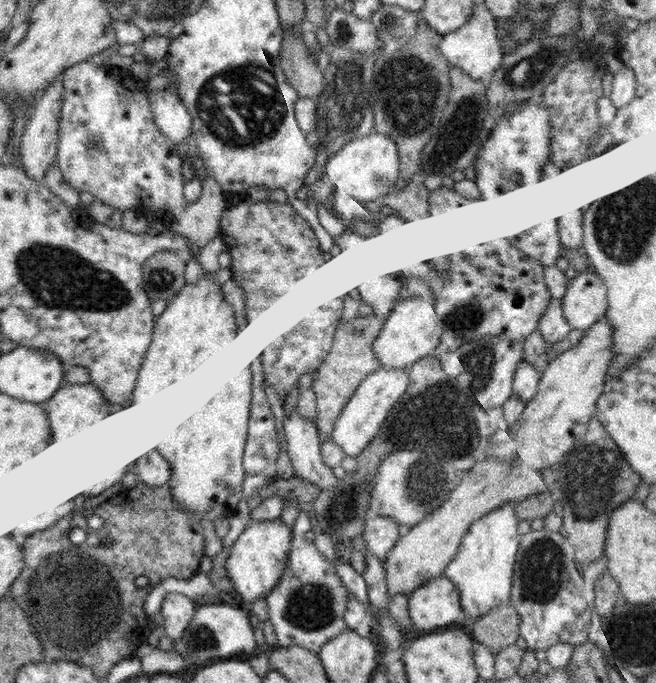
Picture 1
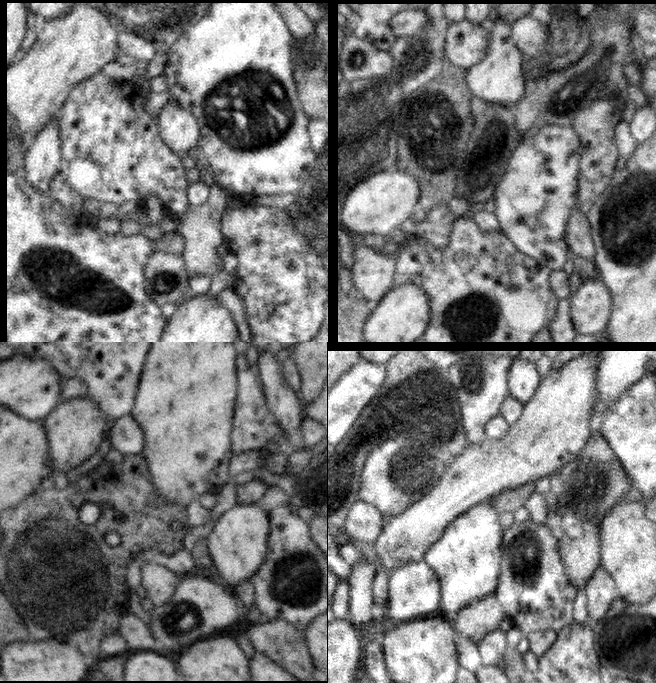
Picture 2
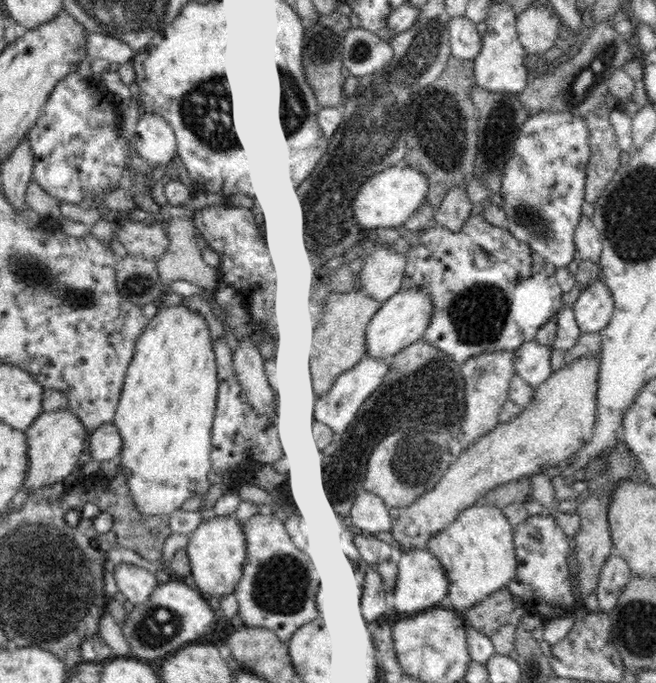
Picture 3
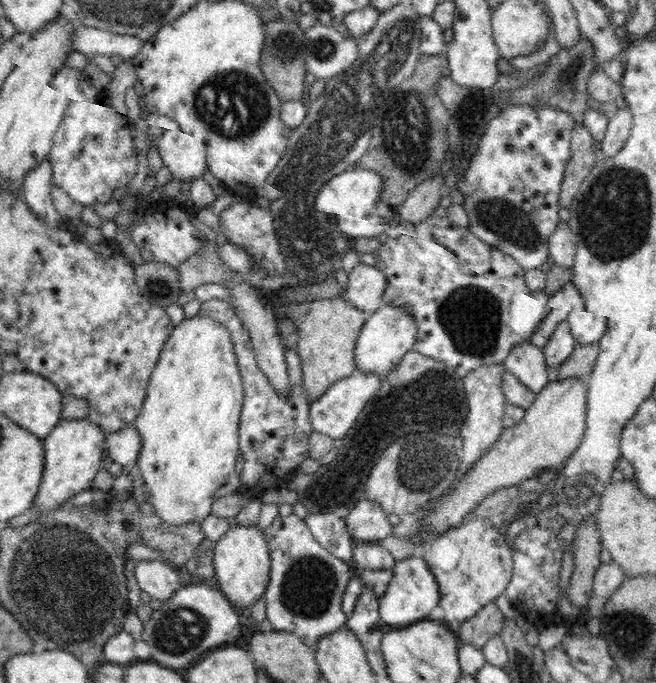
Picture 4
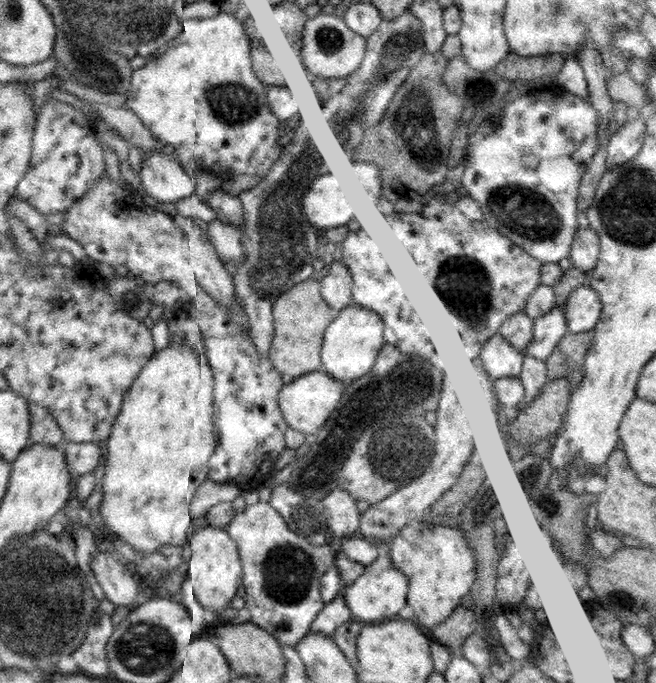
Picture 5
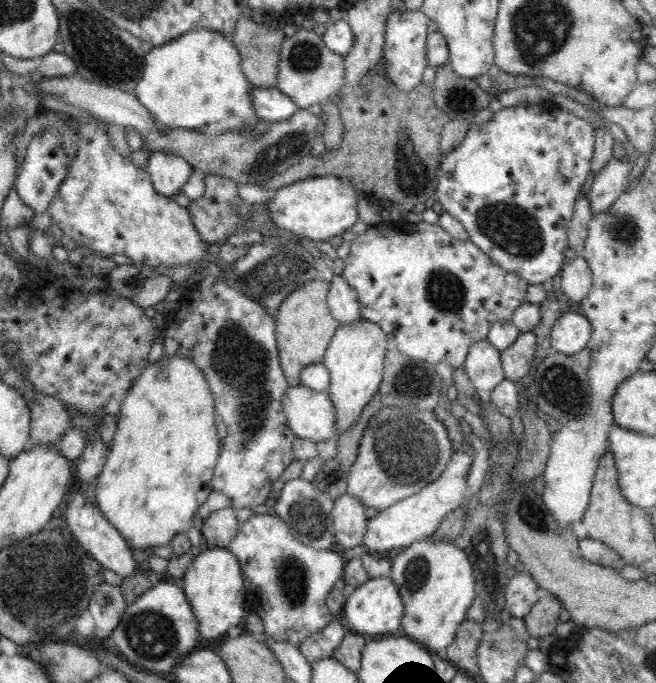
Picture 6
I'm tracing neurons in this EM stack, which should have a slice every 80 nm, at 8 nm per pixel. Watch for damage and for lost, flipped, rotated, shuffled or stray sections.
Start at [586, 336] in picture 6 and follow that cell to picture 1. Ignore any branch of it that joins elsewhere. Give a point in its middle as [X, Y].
[584, 302]

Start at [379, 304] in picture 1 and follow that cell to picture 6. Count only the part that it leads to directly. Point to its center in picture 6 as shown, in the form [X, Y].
[343, 301]

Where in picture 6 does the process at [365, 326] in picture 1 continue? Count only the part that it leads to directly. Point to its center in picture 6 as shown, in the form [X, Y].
[305, 325]

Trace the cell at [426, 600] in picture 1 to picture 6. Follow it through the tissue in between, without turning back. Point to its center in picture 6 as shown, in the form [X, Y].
[376, 608]

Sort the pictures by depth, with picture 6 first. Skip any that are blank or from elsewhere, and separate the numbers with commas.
6, 5, 4, 3, 2, 1

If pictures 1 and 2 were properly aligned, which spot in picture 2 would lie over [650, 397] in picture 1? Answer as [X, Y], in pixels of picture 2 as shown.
[650, 405]

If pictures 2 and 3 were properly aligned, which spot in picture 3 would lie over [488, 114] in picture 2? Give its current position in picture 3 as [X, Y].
[495, 108]

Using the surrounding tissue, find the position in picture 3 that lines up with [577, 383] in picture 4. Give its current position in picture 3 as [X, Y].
[580, 376]

